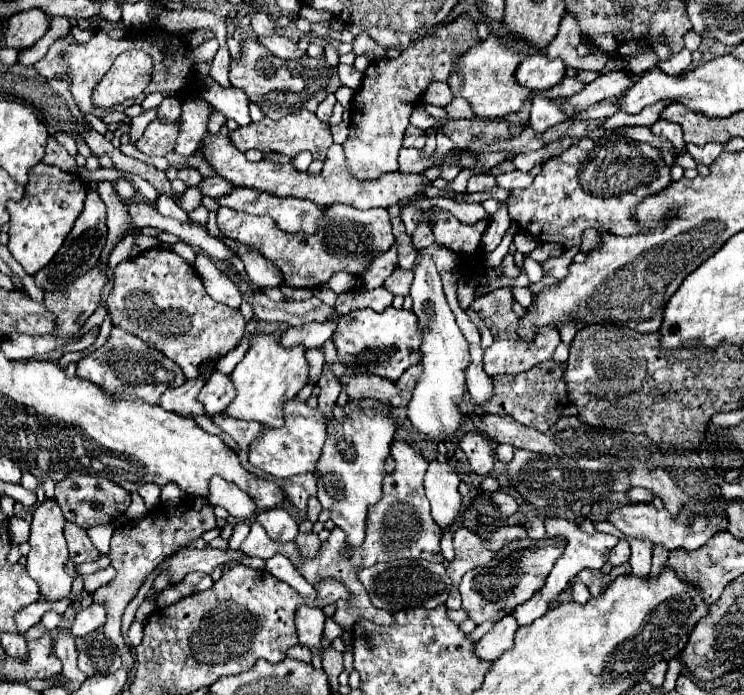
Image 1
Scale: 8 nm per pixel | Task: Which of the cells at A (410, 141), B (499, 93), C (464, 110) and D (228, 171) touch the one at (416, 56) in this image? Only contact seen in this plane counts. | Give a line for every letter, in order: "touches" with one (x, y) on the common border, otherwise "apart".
A: touches (403, 135)
B: touches (459, 58)
C: apart
D: touches (355, 174)

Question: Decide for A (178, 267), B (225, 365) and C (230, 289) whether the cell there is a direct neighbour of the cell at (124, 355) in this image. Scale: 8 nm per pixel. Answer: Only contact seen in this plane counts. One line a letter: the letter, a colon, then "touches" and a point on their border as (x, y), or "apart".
A: touches (153, 347)
B: apart
C: apart

